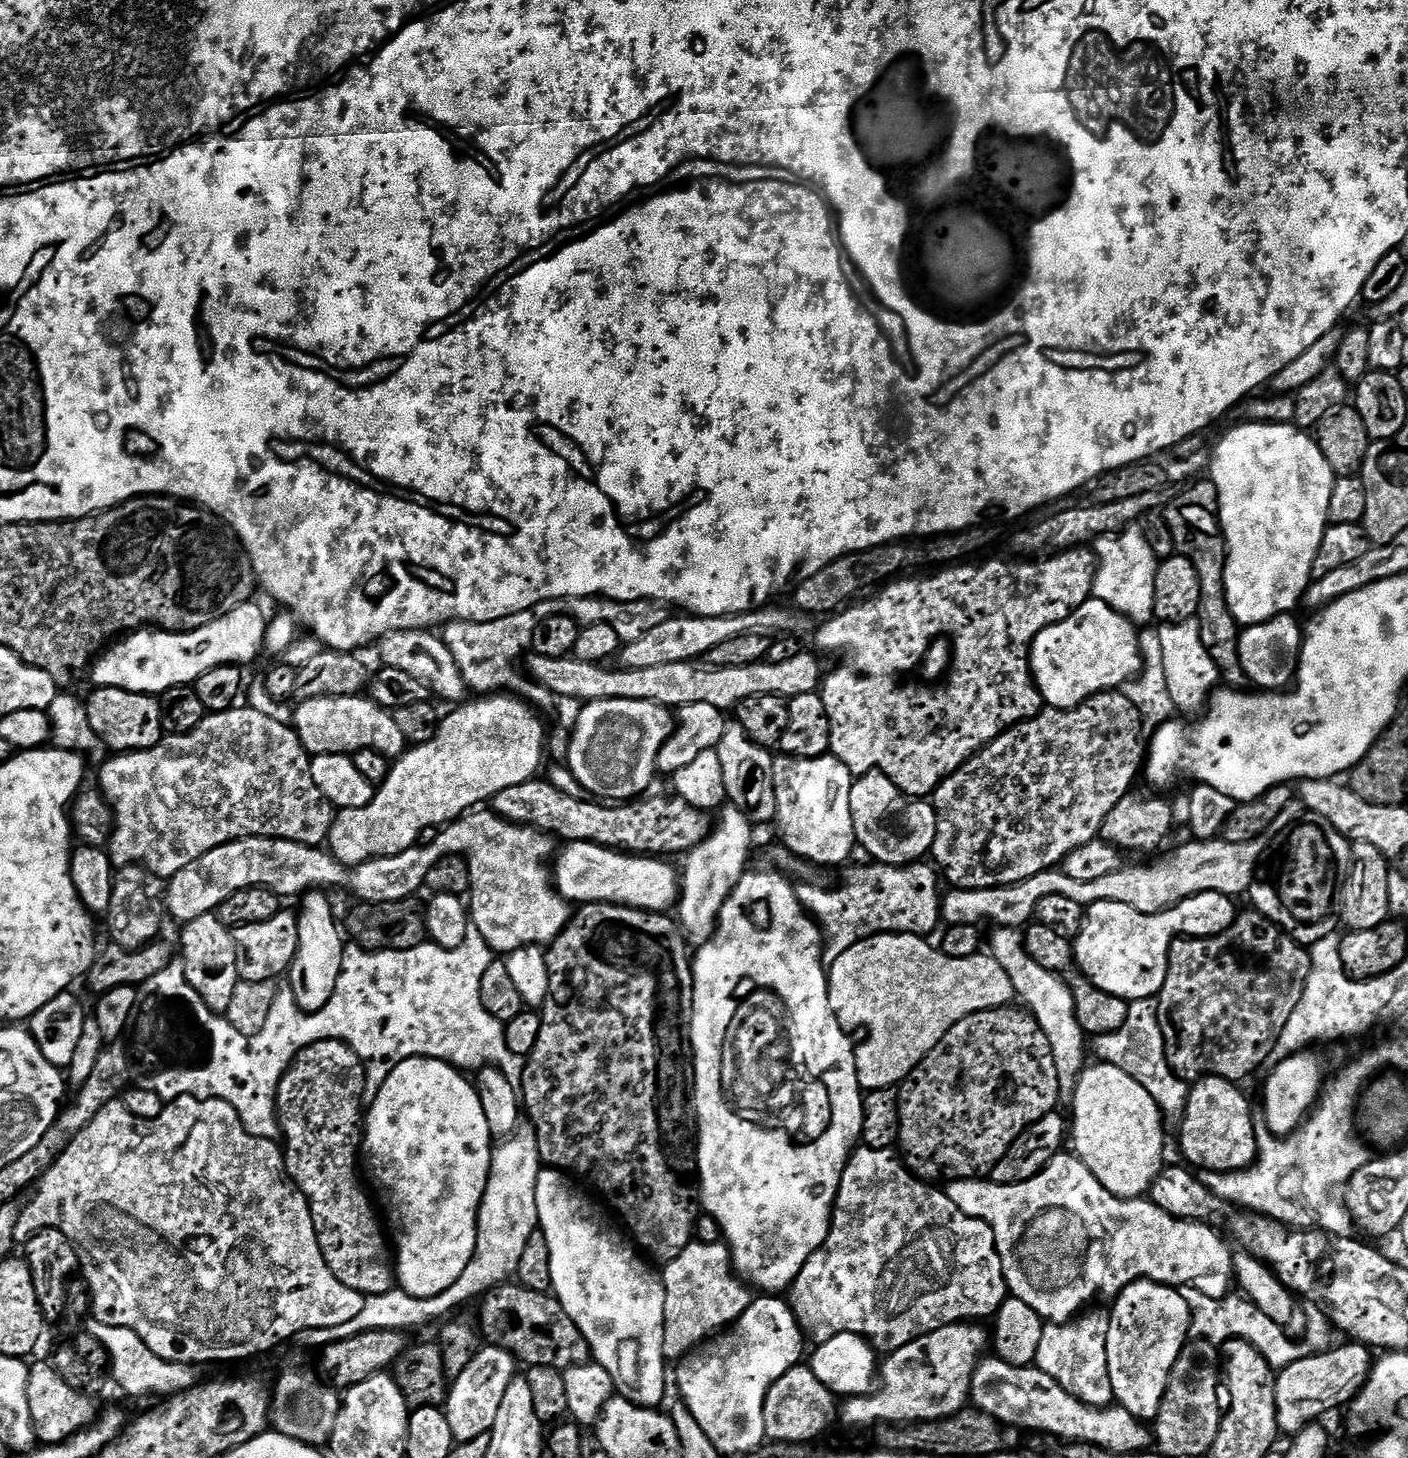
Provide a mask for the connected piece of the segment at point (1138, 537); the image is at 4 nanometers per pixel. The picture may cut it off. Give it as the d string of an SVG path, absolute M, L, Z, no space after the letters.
M1129 526L1119 534L1100 537L1095 541L1094 551L1098 563L1092 596L1106 602L1106 606L1137 626L1151 625L1154 620L1154 578L1158 561L1154 550L1150 550L1150 542L1146 542L1138 527Z

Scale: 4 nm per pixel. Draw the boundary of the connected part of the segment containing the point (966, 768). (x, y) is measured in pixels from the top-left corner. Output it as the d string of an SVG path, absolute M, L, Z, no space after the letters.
M1113 690L1110 692L1099 692L1089 698L1083 700L1078 706L1073 708L1050 708L1045 707L1036 716L1031 716L1028 720L1022 720L1020 723L1015 724L1012 728L1007 728L1004 733L998 737L997 740L992 740L989 744L984 745L976 755L969 758L967 764L962 765L954 774L947 776L944 781L936 787L936 791L930 797L930 803L933 810L936 812L936 841L932 847L931 855L936 856L934 859L935 867L938 869L939 875L949 880L952 883L953 889L959 890L961 888L1004 888L1008 884L1021 884L1026 878L1034 878L1034 874L1042 874L1049 870L1055 869L1057 866L1063 865L1064 859L1069 856L1074 850L1078 850L1078 846L1086 846L1086 842L1097 839L1100 836L1100 827L1106 822L1106 818L1110 814L1110 810L1114 810L1114 806L1118 806L1118 802L1122 802L1122 798L1129 795L1133 791L1132 783L1136 780L1136 775L1141 775L1142 765L1146 760L1146 729L1144 727L1144 720L1139 714L1139 710L1130 699L1123 695L1120 690Z

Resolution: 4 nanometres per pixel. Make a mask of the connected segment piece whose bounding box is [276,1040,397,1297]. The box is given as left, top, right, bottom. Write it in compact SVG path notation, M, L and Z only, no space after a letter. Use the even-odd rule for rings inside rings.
M319 1040L306 1046L297 1054L279 1082L276 1112L282 1136L284 1132L288 1176L307 1199L315 1237L318 1238L318 1246L327 1266L338 1282L360 1292L364 1297L393 1291L397 1283L394 1256L389 1245L388 1248L384 1245L385 1229L381 1217L380 1220L376 1217L377 1205L374 1200L372 1205L367 1190L360 1185L360 1172L356 1169L356 1163L362 1160L362 1129L366 1119L363 1060L343 1040Z

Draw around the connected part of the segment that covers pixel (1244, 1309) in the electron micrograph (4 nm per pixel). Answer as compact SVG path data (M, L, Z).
M1188 1286L1183 1289L1184 1297L1186 1302L1190 1306L1192 1311L1192 1327L1199 1333L1203 1339L1207 1340L1208 1343L1217 1346L1223 1346L1230 1340L1249 1340L1257 1350L1266 1358L1266 1362L1274 1370L1285 1368L1288 1365L1290 1354L1299 1355L1301 1353L1299 1339L1293 1338L1289 1333L1282 1327L1278 1326L1278 1322L1274 1322L1274 1318L1268 1318L1266 1314L1258 1308L1258 1306L1252 1303L1251 1300L1245 1298L1243 1295L1235 1294L1236 1296L1228 1296L1225 1300L1215 1300L1212 1296L1207 1296L1204 1292L1199 1292L1199 1287Z

